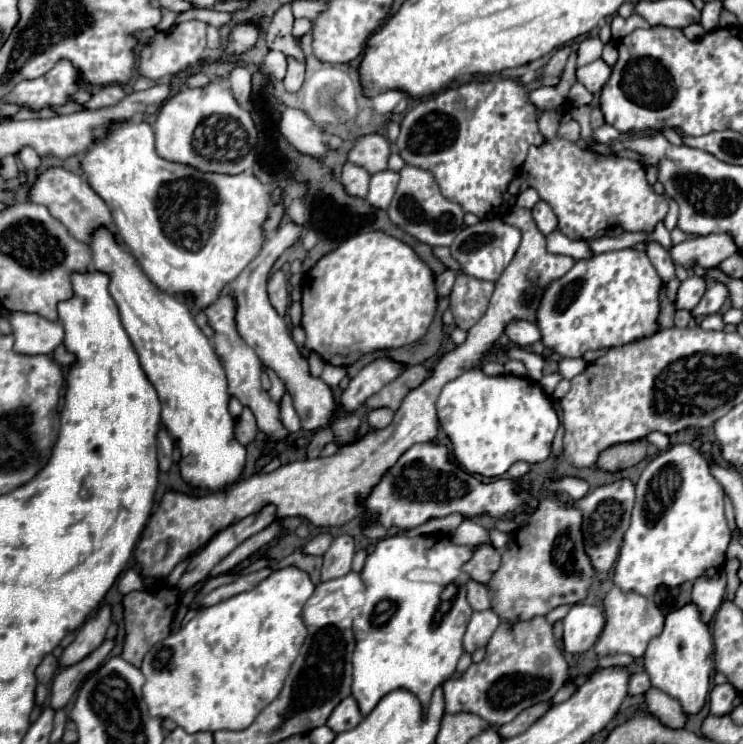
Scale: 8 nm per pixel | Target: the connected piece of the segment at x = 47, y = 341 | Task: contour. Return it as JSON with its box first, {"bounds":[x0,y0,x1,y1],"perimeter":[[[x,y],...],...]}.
{"bounds":[12,313,64,355],"perimeter":[[[12,313],[12,335],[16,353],[50,355],[64,341],[64,327],[60,321],[48,321],[34,313]]]}

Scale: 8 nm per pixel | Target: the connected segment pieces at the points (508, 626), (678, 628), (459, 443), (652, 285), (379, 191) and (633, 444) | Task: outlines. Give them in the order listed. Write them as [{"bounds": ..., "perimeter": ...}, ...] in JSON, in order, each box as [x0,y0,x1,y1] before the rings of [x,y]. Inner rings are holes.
[{"bounds":[444,617,568,727],"perimeter":[[[532,617],[532,621],[502,619],[486,645],[484,661],[472,663],[464,675],[444,681],[446,713],[476,713],[494,727],[500,727],[526,707],[548,701],[564,685],[566,677],[568,663],[556,645],[552,625],[544,617]]]},{"bounds":[644,603,712,715],"perimeter":[[[686,603],[684,607],[666,615],[664,631],[654,637],[644,653],[644,669],[650,675],[652,687],[662,689],[670,697],[676,697],[684,713],[696,715],[710,693],[710,673],[712,673],[712,635],[708,623],[702,621],[696,603]]]},{"bounds":[436,369,558,477],"perimeter":[[[470,369],[446,383],[436,401],[436,411],[440,427],[452,441],[456,461],[468,473],[486,477],[500,477],[516,461],[544,461],[558,429],[552,401],[538,383],[512,375],[488,377],[480,369]]]},{"bounds":[538,249,662,357],"perimeter":[[[620,249],[596,255],[586,261],[576,261],[576,265],[560,279],[548,285],[540,309],[538,327],[542,333],[542,343],[562,357],[582,357],[586,351],[596,351],[600,347],[618,347],[632,343],[642,337],[652,337],[658,331],[658,289],[662,279],[648,261],[648,255],[636,249]]]},{"bounds":[368,169,400,209],"perimeter":[[[384,169],[380,173],[374,173],[370,177],[370,189],[368,189],[368,203],[376,209],[388,209],[400,175],[392,169]]]},{"bounds":[598,439,648,473],"perimeter":[[[646,439],[630,441],[630,443],[616,443],[600,453],[598,467],[602,471],[610,471],[610,473],[620,471],[620,469],[628,469],[628,467],[636,465],[638,461],[642,461],[646,457],[646,451],[648,451]]]}]

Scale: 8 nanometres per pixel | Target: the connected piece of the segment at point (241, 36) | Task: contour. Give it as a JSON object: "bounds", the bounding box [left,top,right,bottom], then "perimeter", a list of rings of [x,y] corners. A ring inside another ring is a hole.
{"bounds":[228,25,258,53],"perimeter":[[[240,25],[234,27],[230,33],[230,47],[228,53],[242,53],[250,49],[258,39],[258,27],[254,25]]]}

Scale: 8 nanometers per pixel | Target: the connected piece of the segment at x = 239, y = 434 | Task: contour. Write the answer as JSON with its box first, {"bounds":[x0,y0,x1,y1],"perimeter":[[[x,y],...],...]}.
{"bounds":[236,407,258,445],"perimeter":[[[246,407],[242,411],[242,415],[238,417],[236,421],[236,439],[242,443],[242,445],[248,445],[258,433],[258,427],[256,427],[256,419],[252,415],[252,411]]]}

